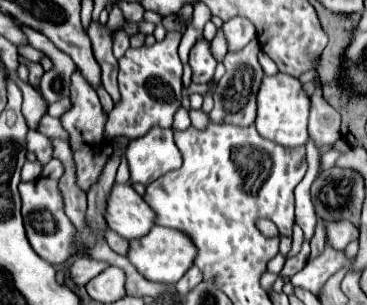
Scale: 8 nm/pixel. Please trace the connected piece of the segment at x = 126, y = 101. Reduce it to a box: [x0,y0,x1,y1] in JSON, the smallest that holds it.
[104,34,182,142]

